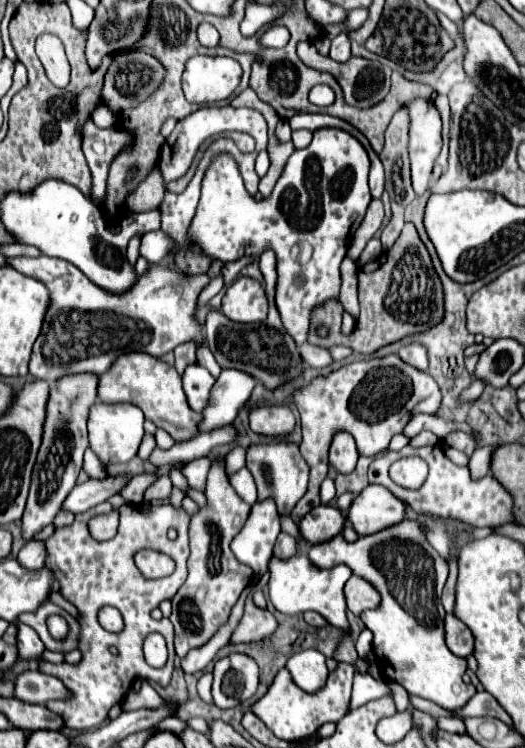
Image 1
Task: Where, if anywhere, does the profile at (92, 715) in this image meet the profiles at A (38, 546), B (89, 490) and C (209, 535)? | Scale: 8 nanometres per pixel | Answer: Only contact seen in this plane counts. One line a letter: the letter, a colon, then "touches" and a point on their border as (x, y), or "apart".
A: touches (46, 554)
B: touches (91, 507)
C: touches (187, 557)

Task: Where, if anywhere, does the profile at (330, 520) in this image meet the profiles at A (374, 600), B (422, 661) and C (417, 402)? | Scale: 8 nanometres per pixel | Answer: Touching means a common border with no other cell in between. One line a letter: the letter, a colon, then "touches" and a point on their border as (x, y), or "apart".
A: apart
B: touches (326, 540)
C: touches (308, 512)

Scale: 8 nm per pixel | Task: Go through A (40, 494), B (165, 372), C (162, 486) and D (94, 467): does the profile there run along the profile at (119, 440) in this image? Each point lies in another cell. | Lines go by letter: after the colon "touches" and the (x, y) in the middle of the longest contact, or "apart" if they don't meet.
A: touches (87, 421)
B: touches (125, 402)
C: apart
D: touches (97, 456)

